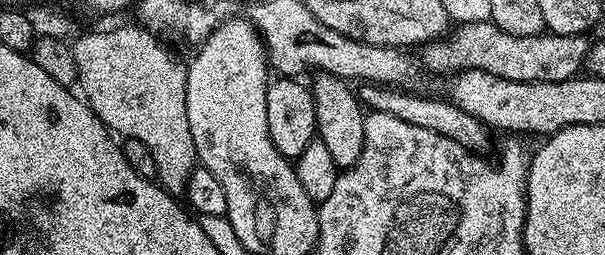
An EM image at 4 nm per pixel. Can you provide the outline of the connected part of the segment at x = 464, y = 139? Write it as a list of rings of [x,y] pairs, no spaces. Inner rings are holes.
[[[364,84],[359,87],[358,97],[361,106],[369,111],[386,112],[390,116],[398,116],[398,120],[406,120],[406,124],[414,124],[418,128],[430,128],[430,132],[438,132],[438,136],[446,136],[454,140],[454,144],[462,144],[462,148],[473,154],[484,156],[489,153],[488,145],[491,144],[493,135],[489,127],[483,126],[477,118],[470,116],[470,112],[462,112],[462,108],[458,108],[444,96],[423,98],[420,94],[408,93],[412,92],[379,84]]]

